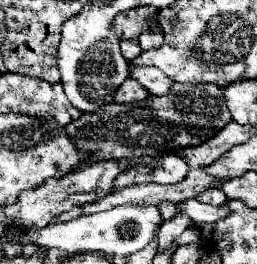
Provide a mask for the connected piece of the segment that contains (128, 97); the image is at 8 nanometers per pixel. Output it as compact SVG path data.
M131 77L121 83L119 91L115 91L115 103L135 103L135 101L143 101L147 97L149 97L147 89Z

